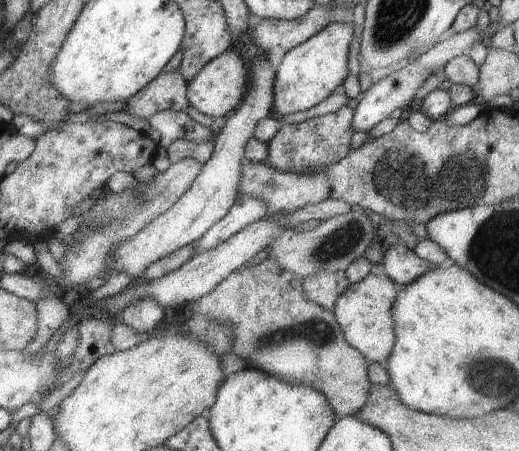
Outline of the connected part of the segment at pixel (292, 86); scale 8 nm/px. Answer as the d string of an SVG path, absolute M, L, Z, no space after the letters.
M352 20L342 23L332 22L305 42L289 49L276 72L274 114L281 118L285 114L309 110L330 94L341 91L345 79L349 76L347 62L353 38L355 38L355 26Z

